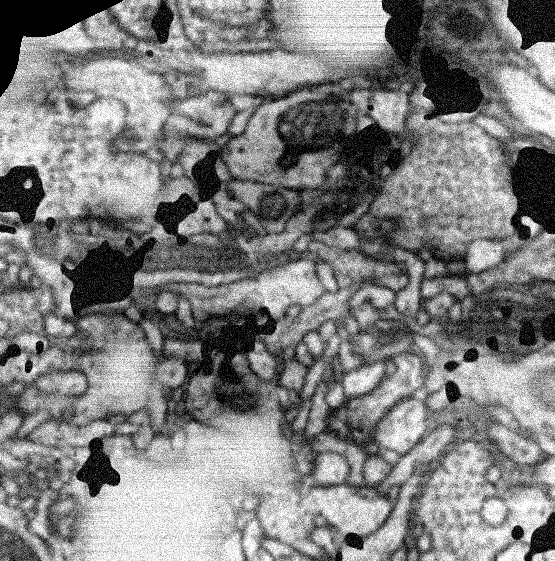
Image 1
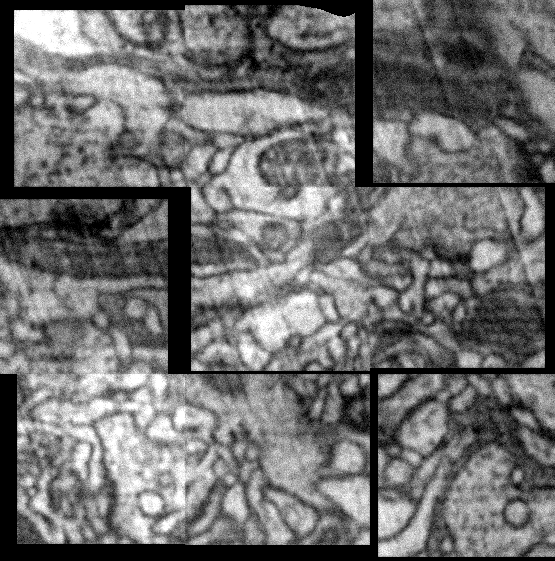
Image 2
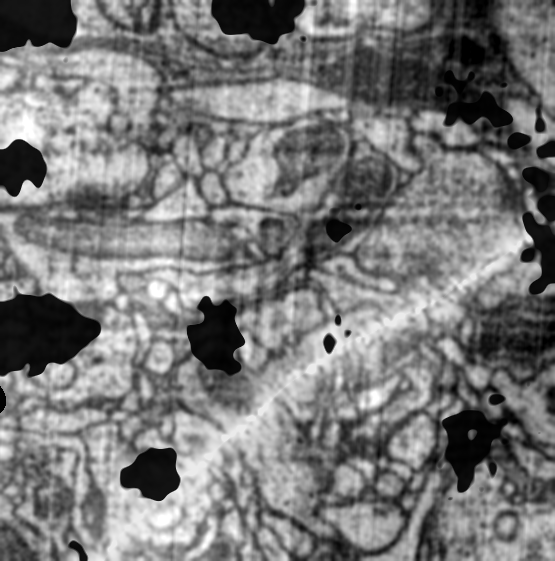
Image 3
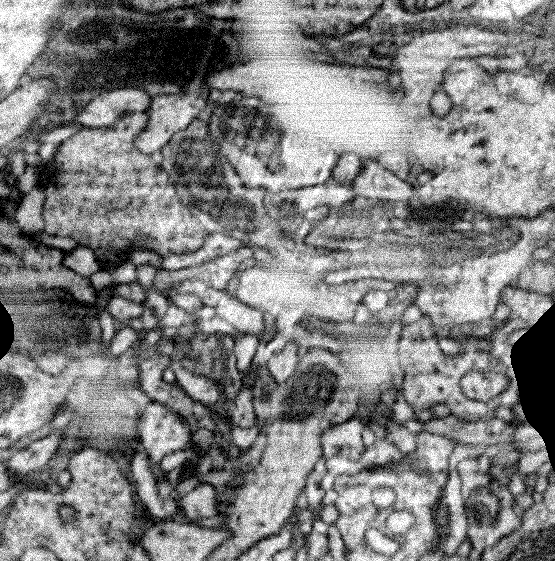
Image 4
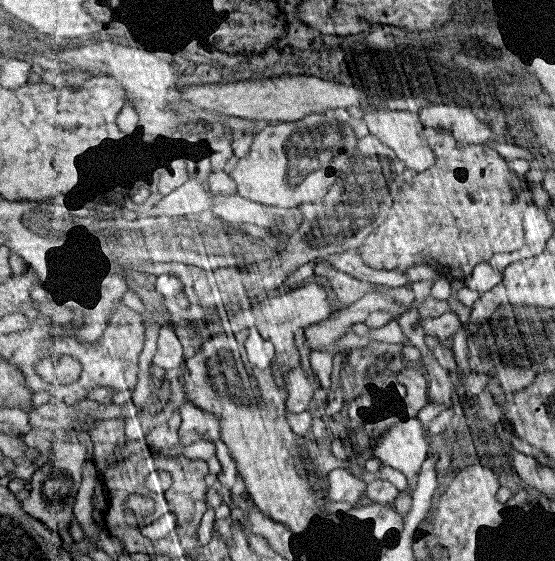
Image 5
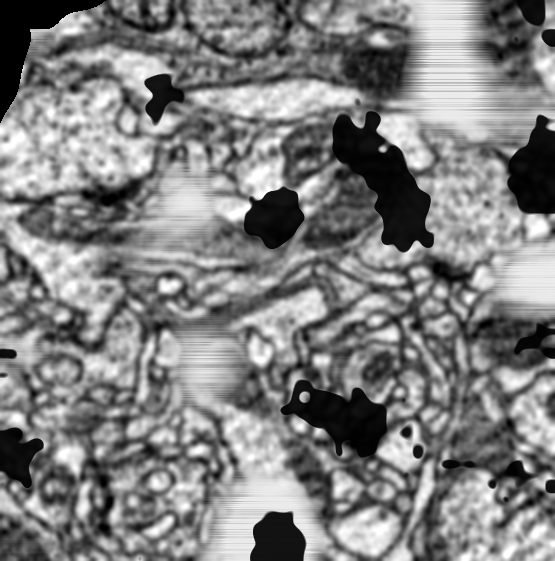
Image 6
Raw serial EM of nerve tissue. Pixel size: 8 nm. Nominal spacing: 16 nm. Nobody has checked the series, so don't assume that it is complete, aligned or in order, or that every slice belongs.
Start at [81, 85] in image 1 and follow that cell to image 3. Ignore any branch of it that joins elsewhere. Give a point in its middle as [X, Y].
[138, 83]

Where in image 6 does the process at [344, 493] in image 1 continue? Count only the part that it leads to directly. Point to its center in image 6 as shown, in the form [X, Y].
[373, 530]

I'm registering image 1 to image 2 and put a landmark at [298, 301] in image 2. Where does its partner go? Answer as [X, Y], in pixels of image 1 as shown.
[296, 271]

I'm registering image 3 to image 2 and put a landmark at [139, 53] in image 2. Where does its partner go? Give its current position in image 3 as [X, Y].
[128, 35]

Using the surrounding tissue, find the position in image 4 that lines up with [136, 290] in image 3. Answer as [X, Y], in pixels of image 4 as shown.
[399, 300]

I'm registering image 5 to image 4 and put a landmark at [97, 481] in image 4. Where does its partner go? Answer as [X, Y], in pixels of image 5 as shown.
[469, 497]

